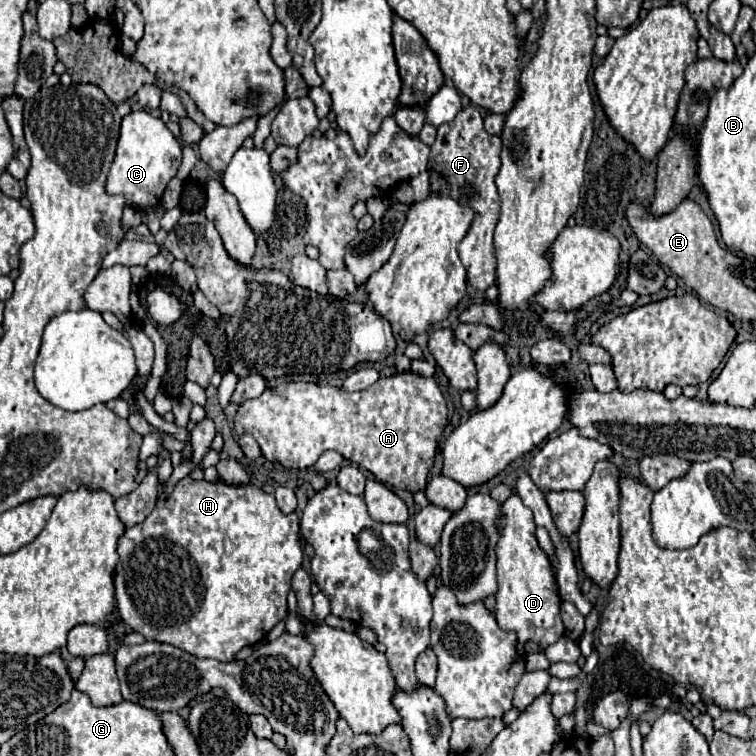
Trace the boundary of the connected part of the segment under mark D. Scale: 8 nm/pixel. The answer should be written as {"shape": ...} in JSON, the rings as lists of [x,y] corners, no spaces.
{"shape":[[[514,493],[502,503],[502,519],[498,521],[500,541],[496,547],[498,555],[498,593],[496,593],[496,621],[500,629],[514,631],[518,641],[534,641],[540,647],[556,643],[564,635],[564,623],[560,617],[560,595],[548,555],[540,549],[534,531],[532,511],[524,507],[520,497]]]}

